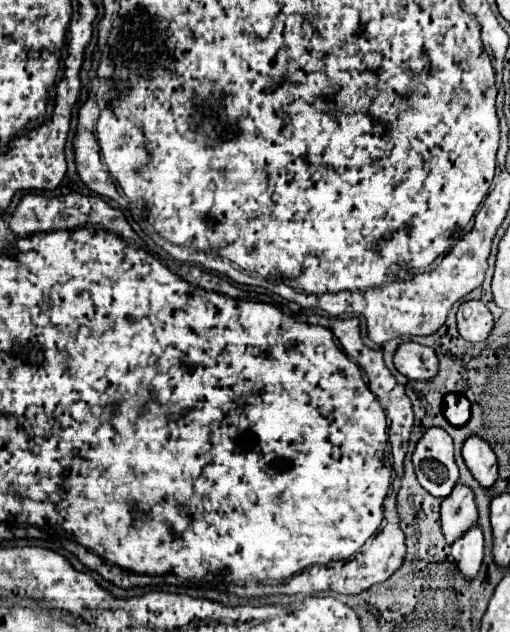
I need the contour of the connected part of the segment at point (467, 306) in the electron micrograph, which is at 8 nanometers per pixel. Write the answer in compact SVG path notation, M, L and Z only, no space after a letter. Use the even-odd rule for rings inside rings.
M465 301L459 305L457 327L465 341L485 341L493 331L493 315L481 301Z

